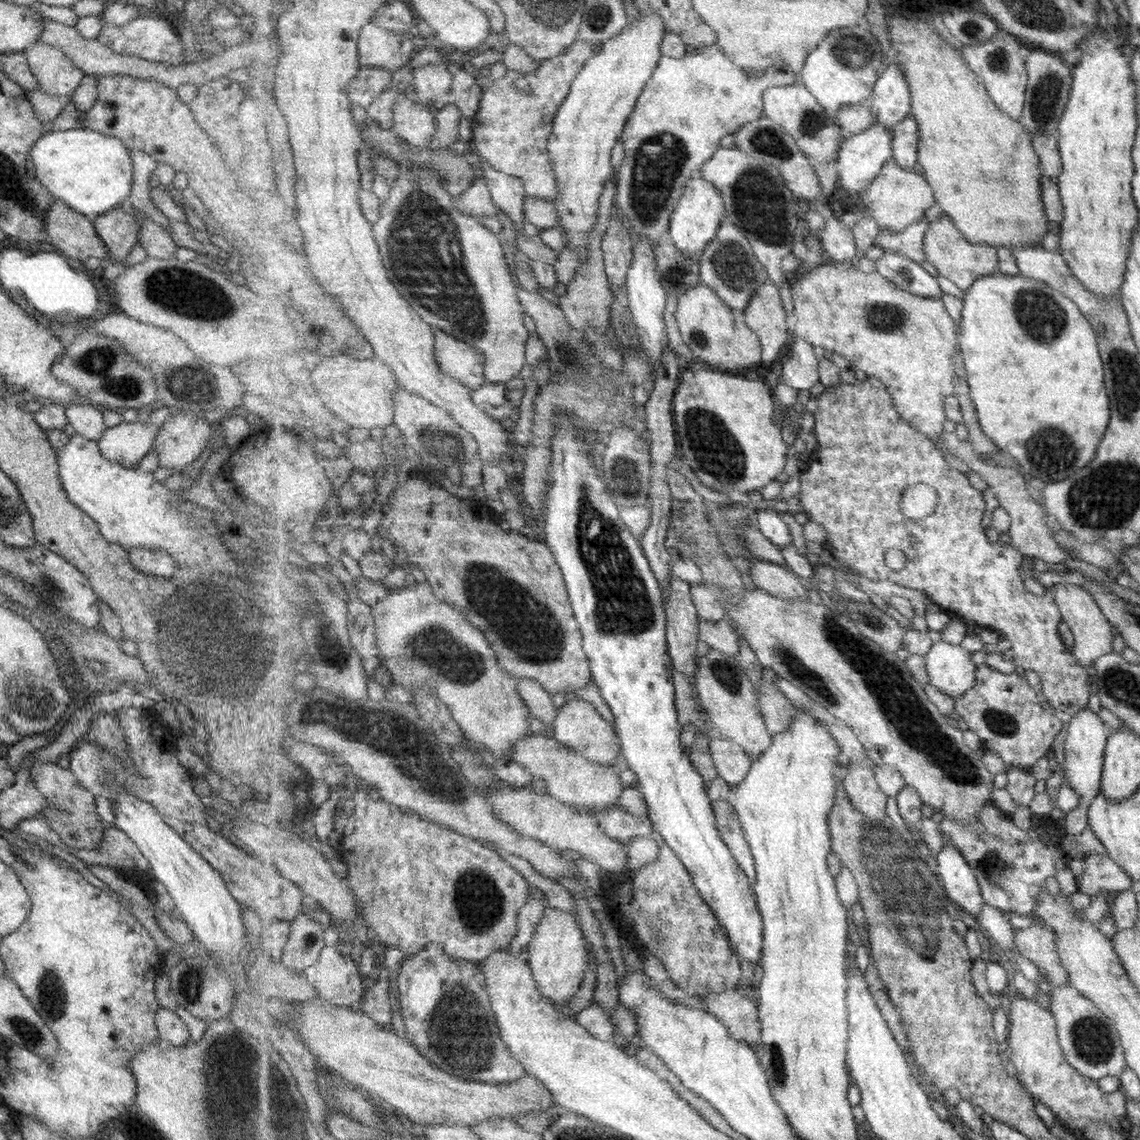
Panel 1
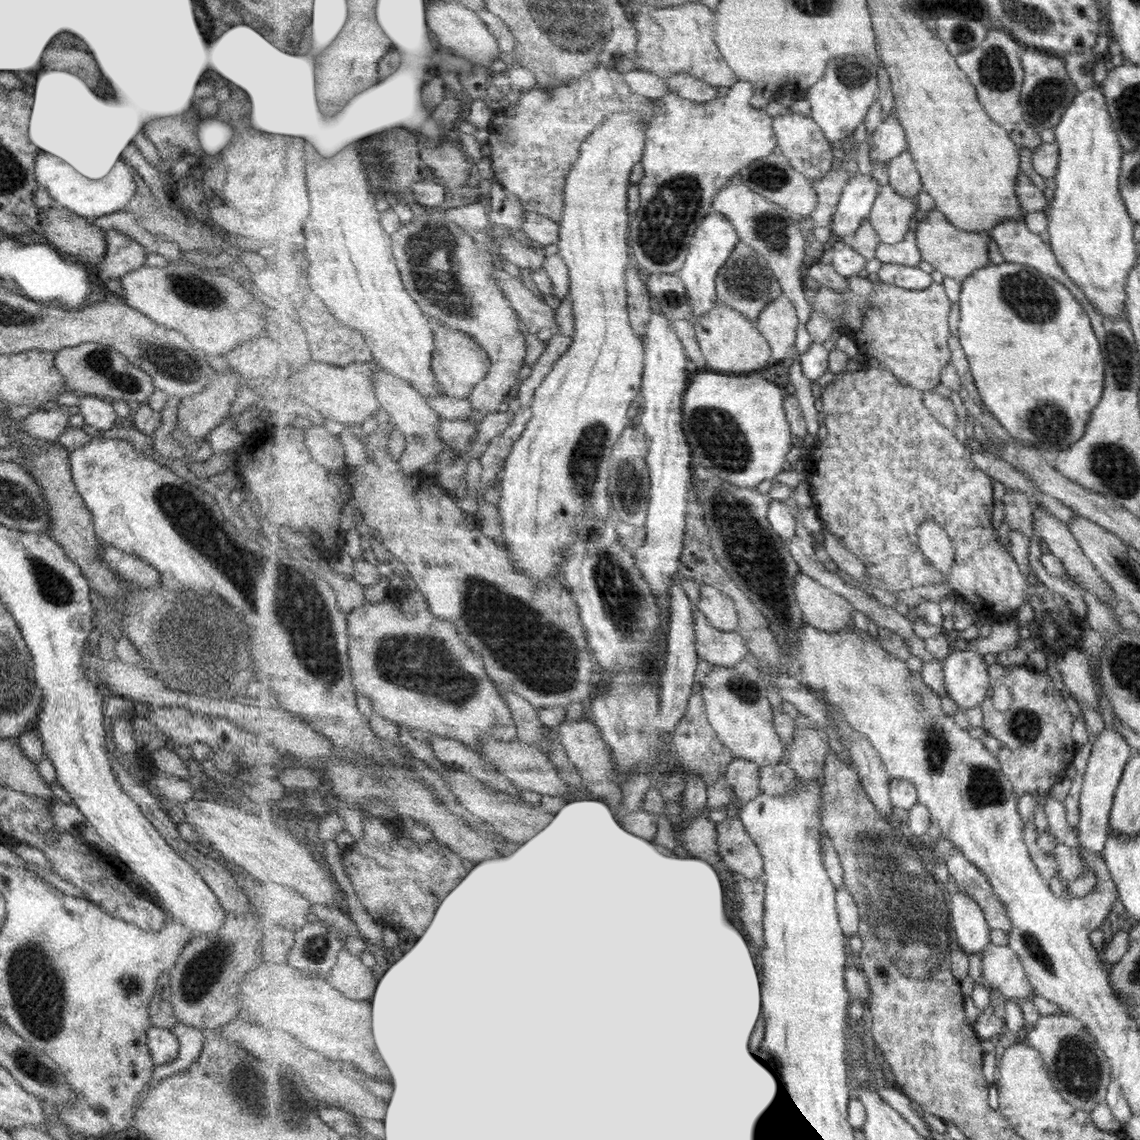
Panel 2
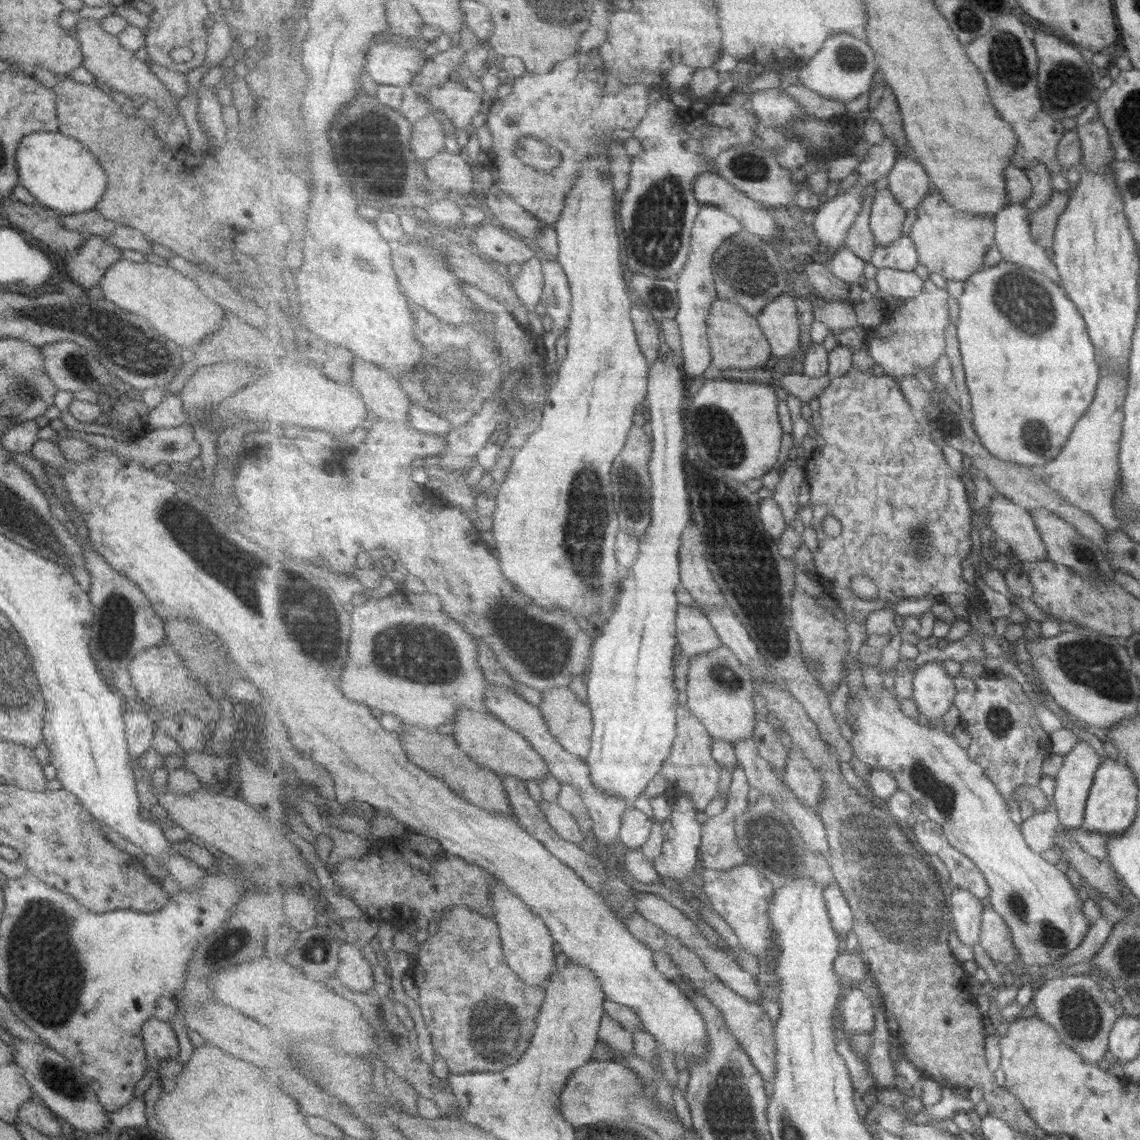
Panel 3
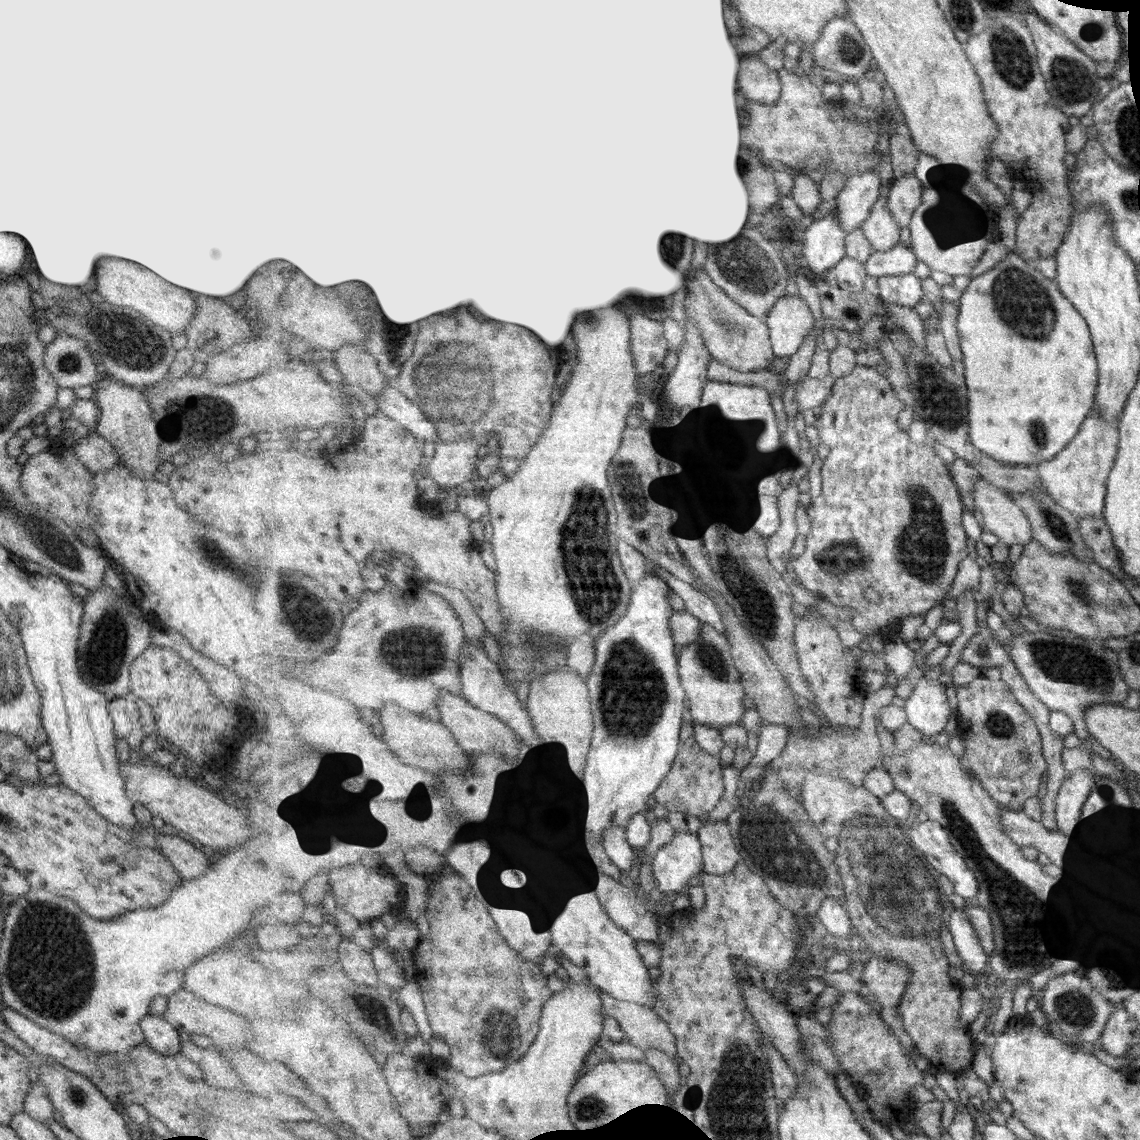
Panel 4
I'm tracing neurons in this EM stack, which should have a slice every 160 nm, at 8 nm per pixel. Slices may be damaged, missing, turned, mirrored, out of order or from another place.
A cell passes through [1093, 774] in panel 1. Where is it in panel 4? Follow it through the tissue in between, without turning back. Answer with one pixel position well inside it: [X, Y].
[1075, 787]

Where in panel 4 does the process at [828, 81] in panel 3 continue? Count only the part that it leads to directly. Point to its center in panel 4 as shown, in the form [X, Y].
[842, 49]

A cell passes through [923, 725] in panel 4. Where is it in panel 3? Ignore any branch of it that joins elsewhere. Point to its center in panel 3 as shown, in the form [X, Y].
[935, 691]

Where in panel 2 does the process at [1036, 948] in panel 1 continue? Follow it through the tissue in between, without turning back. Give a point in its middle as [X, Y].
[1002, 967]

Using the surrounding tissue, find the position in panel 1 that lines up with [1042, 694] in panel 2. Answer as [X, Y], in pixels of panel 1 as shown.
[1019, 699]

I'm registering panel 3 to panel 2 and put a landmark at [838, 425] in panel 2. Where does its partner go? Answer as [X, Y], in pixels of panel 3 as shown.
[831, 428]

